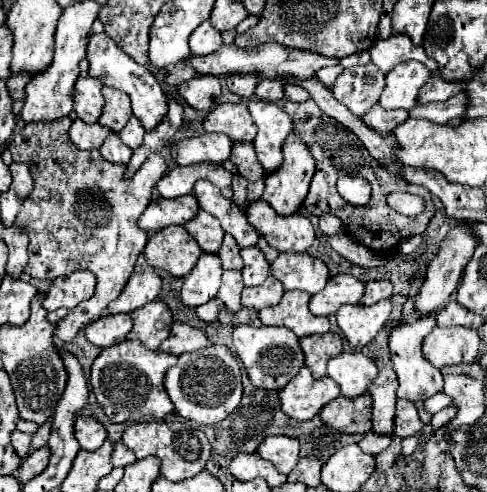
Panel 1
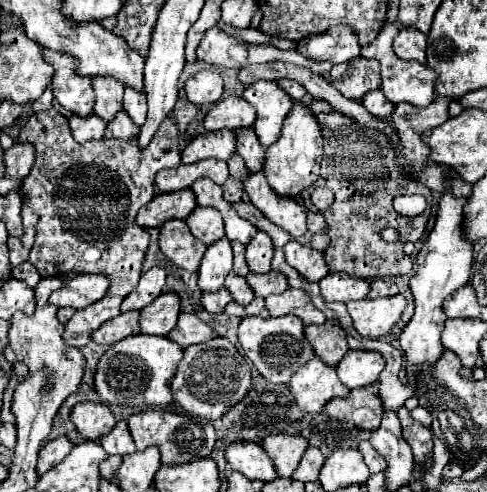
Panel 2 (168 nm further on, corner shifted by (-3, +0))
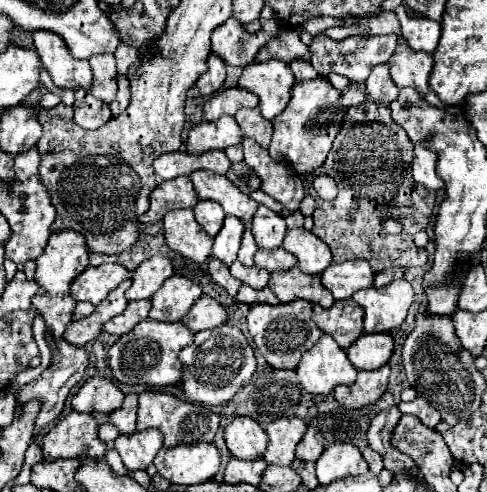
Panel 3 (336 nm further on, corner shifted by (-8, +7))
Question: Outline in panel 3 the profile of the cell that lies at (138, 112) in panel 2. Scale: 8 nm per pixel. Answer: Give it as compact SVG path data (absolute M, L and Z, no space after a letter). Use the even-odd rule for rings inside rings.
M124 42L118 46L118 50L116 50L114 56L116 56L116 62L118 62L118 72L122 76L126 76L126 78L128 78L130 68L138 68L140 62L142 62L138 50L132 48L132 46L128 46L128 44L124 44Z

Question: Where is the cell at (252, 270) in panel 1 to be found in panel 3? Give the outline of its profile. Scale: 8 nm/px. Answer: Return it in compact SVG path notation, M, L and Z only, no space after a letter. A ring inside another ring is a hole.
M258 206L256 218L254 218L250 230L252 230L254 240L260 248L274 250L282 244L282 240L286 236L286 222L280 214L272 212L270 208Z

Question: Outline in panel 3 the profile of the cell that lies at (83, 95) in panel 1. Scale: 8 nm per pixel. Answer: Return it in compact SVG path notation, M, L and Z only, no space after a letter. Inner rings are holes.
M34 32L34 46L40 54L44 68L50 72L54 84L60 90L90 90L92 88L92 68L84 60L72 60L64 42L54 32Z

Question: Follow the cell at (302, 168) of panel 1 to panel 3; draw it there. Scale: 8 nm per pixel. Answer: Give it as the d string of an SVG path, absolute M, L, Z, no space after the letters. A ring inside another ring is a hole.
M324 76L306 80L306 84L294 84L290 104L280 116L276 116L276 120L272 120L274 134L268 148L270 156L274 160L286 162L300 176L320 168L330 152L336 132L340 130L344 108L340 108L338 98L340 98L340 90L336 90Z

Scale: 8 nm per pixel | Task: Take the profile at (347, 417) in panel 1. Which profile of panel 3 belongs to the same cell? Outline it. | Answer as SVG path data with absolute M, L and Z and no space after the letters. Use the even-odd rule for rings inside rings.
M384 366L376 372L358 372L354 384L334 388L334 398L344 408L366 408L384 394L388 376L390 376L390 366Z

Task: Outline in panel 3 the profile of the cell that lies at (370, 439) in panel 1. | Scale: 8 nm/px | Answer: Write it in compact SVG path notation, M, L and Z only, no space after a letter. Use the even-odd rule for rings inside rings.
M370 446L362 448L362 456L366 458L366 462L370 464L370 472L378 474L380 470L384 470L384 462L382 462L382 456L378 452L374 452Z

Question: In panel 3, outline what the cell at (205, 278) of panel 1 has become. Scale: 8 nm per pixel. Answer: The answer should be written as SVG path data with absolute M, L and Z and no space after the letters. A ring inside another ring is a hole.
M226 216L222 230L214 238L212 258L218 258L222 264L230 266L238 256L242 234L244 234L244 224L240 224L240 220L236 220L234 216Z

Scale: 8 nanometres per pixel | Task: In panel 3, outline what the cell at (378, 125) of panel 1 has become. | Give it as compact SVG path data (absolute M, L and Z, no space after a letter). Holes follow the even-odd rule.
M376 66L366 80L366 96L380 104L392 104L398 96L398 88L392 84L388 66Z

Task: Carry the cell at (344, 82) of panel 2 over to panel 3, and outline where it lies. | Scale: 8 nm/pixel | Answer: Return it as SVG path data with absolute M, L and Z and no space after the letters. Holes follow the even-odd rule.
M396 34L370 36L370 38L348 36L348 38L340 40L340 42L330 40L326 36L316 36L314 42L310 44L310 52L312 52L312 60L310 62L316 68L316 72L322 74L322 76L326 76L330 72L336 72L336 74L346 76L350 82L360 84L360 82L364 82L368 78L368 74L372 72L374 66L386 64L394 50L396 50Z

